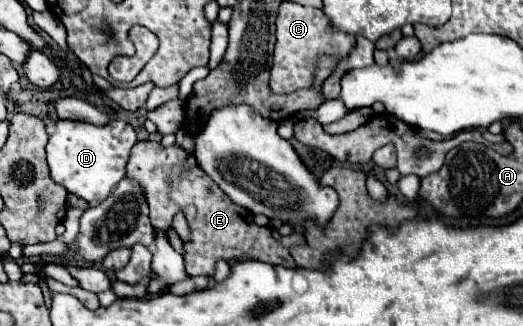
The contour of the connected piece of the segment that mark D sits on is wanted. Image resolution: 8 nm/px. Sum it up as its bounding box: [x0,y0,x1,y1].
[47,120,137,202]

